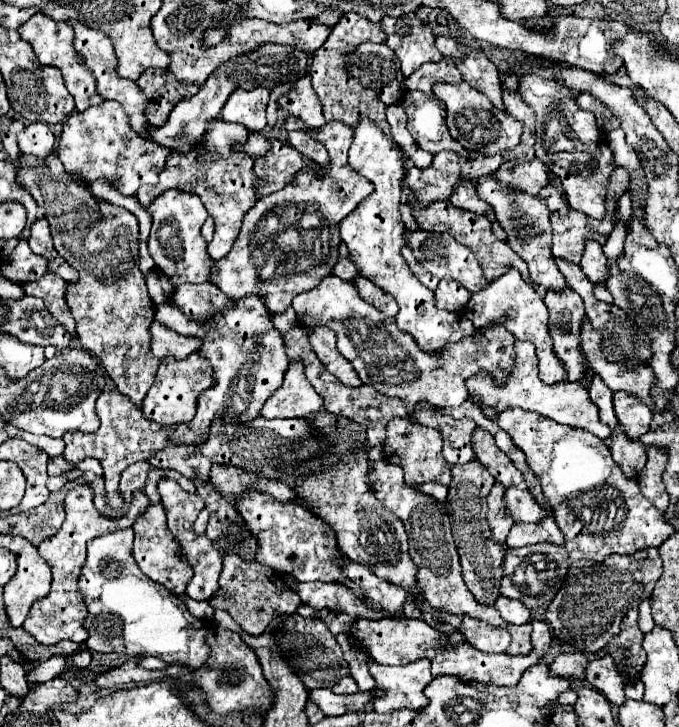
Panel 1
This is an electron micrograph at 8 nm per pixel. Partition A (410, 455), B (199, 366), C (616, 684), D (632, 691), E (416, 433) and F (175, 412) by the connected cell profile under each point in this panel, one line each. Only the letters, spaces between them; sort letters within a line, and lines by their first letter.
A E
B F
C
D

